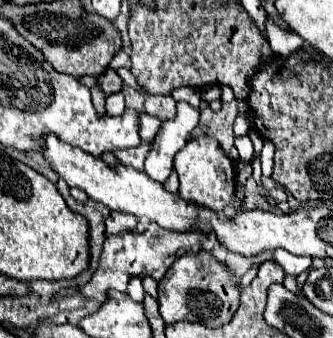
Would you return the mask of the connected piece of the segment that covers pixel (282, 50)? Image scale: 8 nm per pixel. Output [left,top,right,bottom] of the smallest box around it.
[267,20,309,58]

